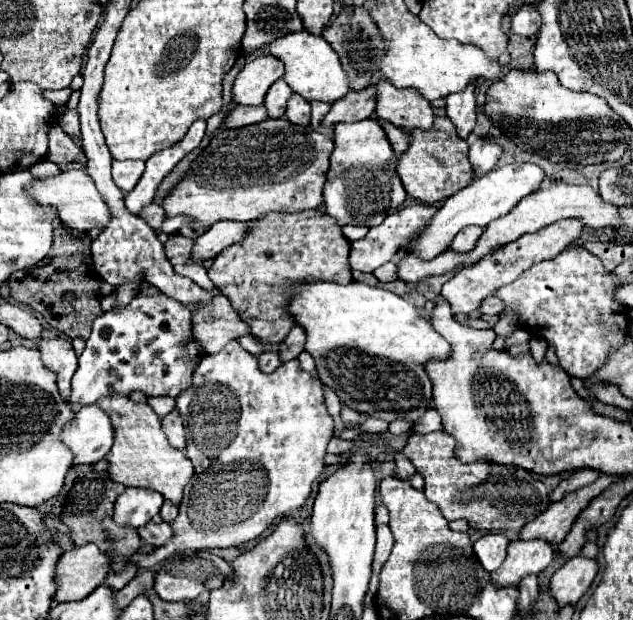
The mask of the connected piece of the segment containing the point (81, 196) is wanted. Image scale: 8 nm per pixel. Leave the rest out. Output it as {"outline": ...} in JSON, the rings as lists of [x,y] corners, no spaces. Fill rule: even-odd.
{"outline":[[[84,169],[60,171],[58,175],[50,175],[44,179],[34,177],[32,183],[26,187],[26,191],[36,205],[46,205],[46,207],[56,209],[56,215],[60,217],[60,221],[70,229],[78,229],[78,231],[90,231],[94,227],[104,229],[110,221],[108,205],[104,203],[92,177],[88,177],[88,173]]]}

